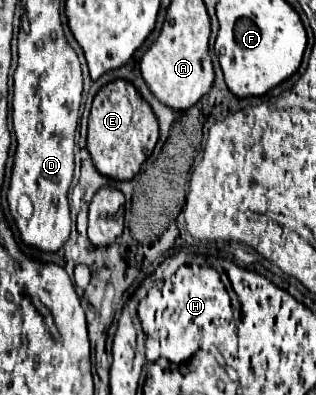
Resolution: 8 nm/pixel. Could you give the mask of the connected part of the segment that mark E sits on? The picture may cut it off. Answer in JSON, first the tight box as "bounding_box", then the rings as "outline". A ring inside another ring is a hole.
{"bounding_box":[88,79,158,179],"outline":[[[126,79],[104,85],[94,97],[88,119],[88,151],[96,169],[114,179],[132,179],[158,141],[158,121],[150,105]]]}

